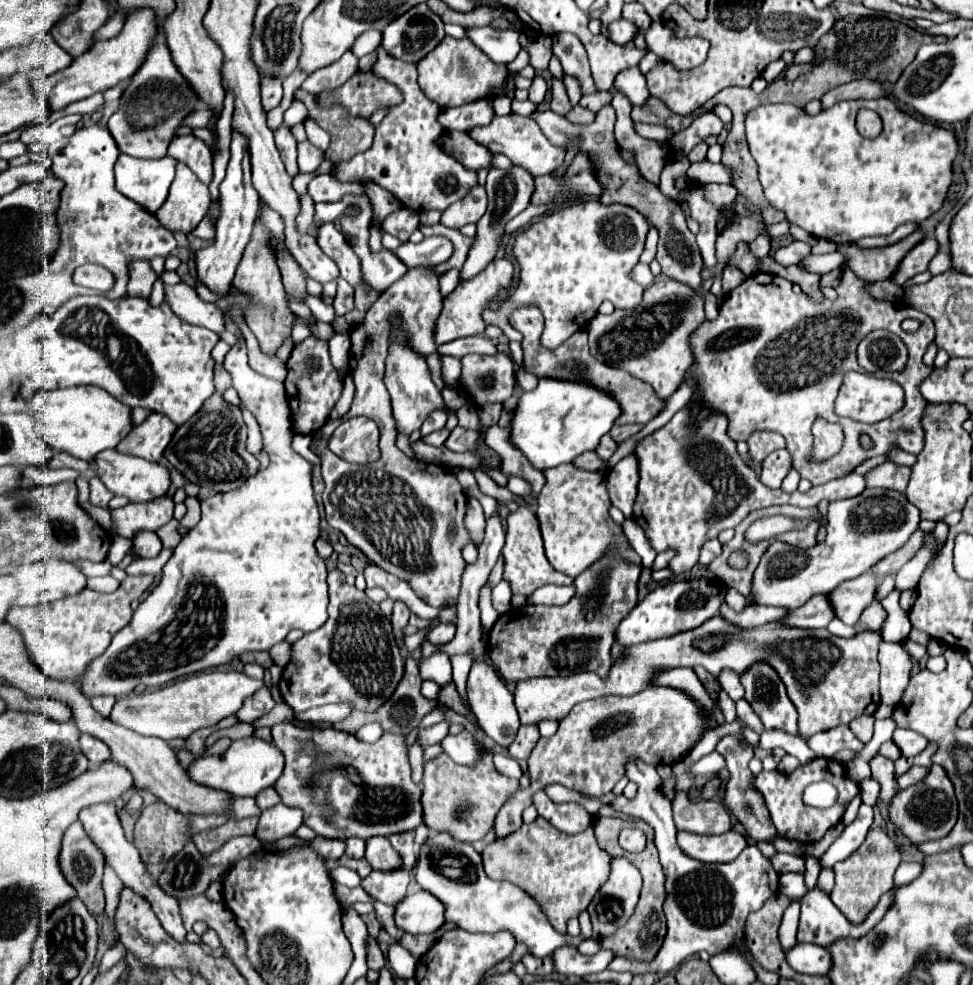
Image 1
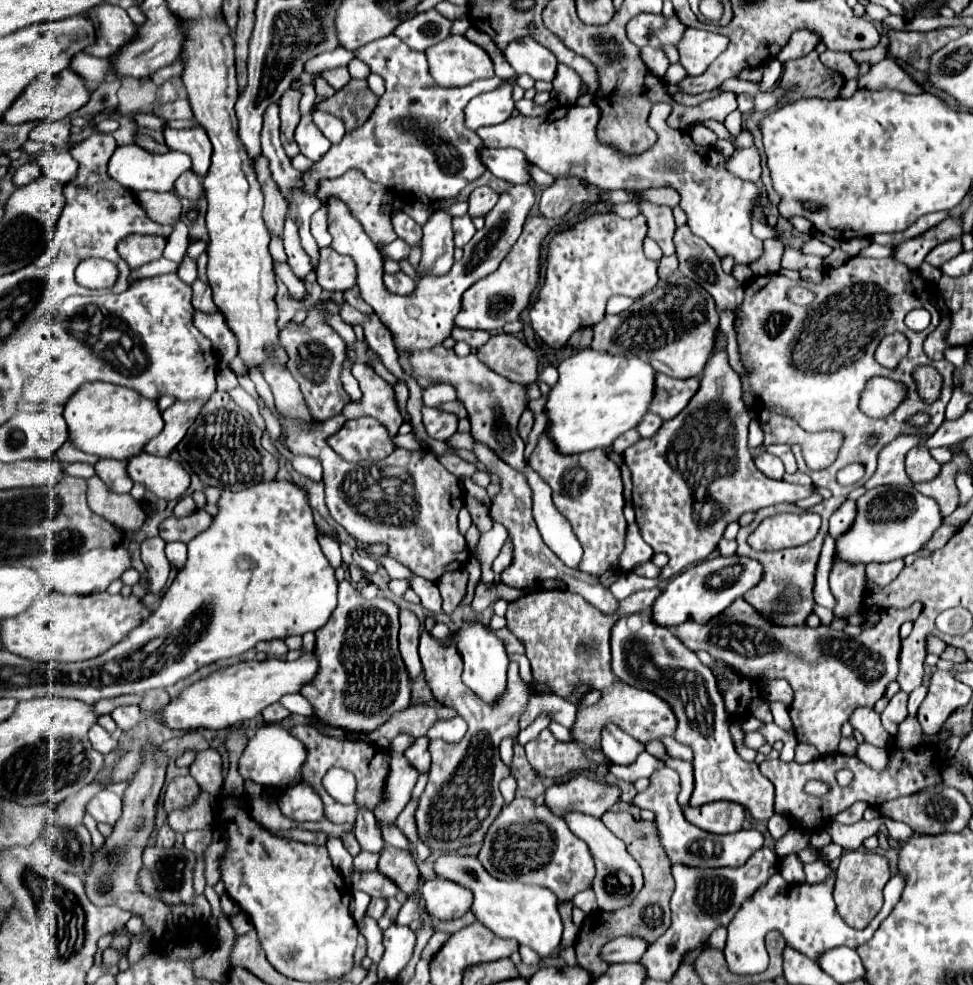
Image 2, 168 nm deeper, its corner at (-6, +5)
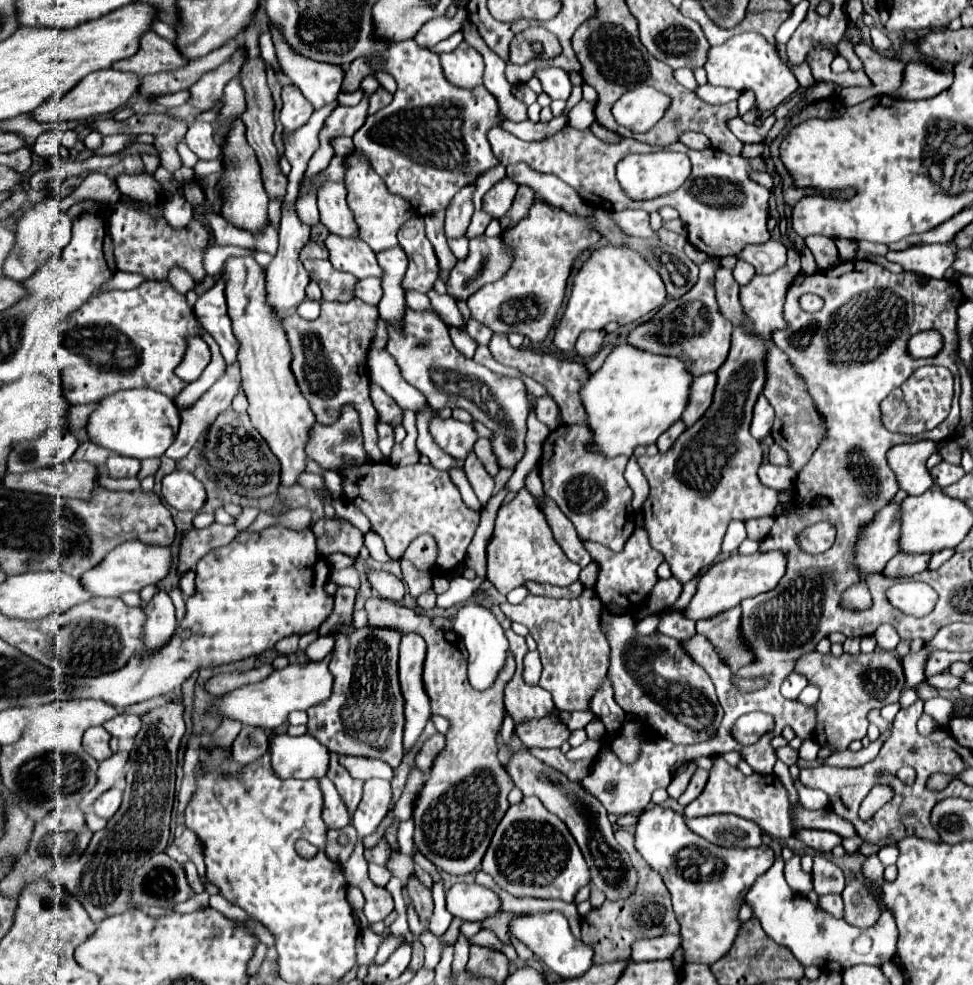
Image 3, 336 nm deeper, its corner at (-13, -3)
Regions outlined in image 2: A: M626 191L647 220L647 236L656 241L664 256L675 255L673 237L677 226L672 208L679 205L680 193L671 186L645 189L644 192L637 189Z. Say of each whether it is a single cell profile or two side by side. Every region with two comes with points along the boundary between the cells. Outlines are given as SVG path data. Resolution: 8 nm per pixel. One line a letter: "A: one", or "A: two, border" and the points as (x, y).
A: two, border (642, 192), (641, 195), (649, 201), (665, 204), (671, 208)

